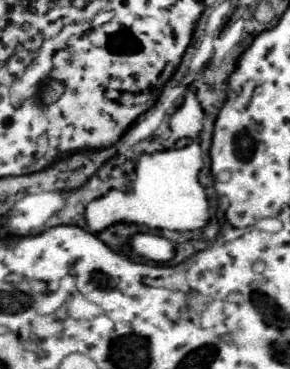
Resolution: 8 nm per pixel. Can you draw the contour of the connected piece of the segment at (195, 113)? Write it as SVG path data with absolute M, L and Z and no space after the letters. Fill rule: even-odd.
M189 88L183 106L171 118L171 140L177 142L179 138L197 138L203 128L203 110L195 92Z

